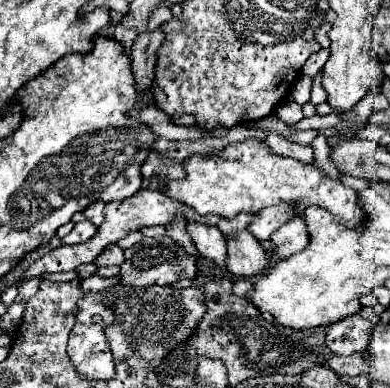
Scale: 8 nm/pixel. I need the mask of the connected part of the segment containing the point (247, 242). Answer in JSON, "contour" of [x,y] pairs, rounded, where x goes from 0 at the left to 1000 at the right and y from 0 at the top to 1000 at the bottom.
{"contour":[[[613,606],[613,616],[582,621],[582,698],[608,719],[644,719],[685,698],[700,673],[674,631],[644,606]]]}

